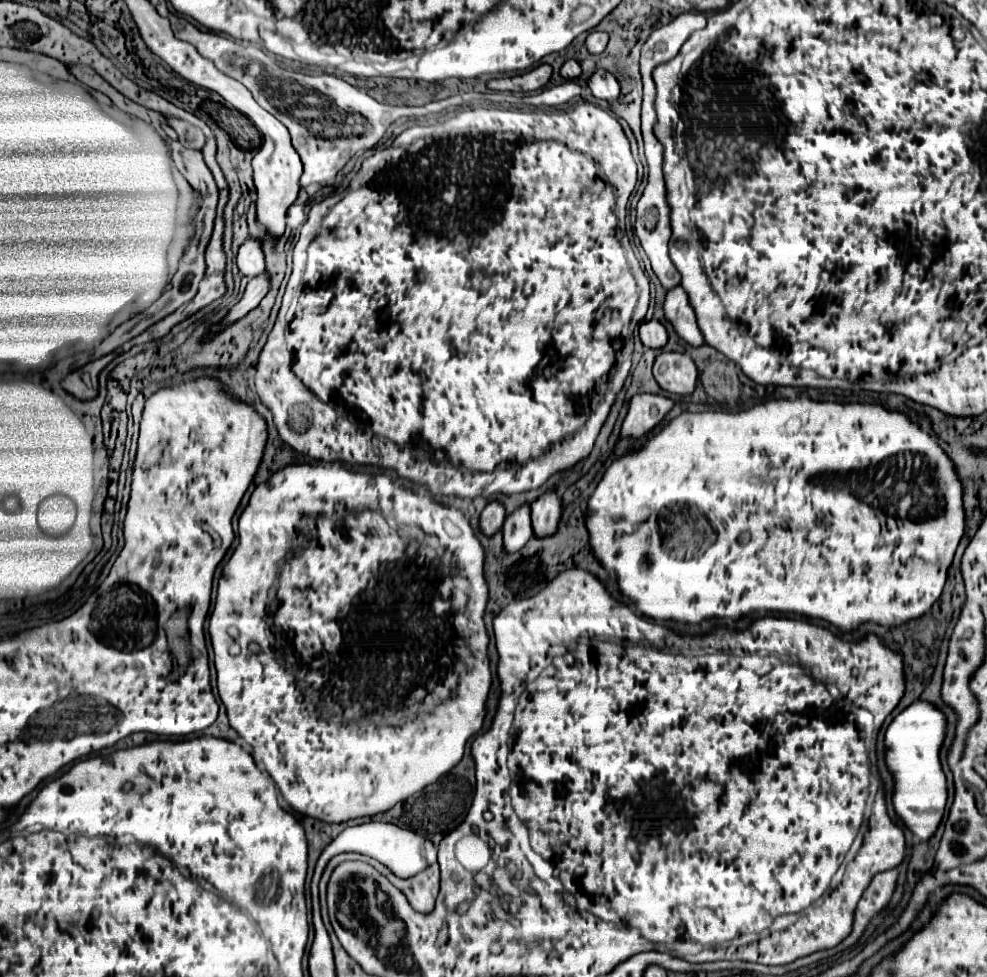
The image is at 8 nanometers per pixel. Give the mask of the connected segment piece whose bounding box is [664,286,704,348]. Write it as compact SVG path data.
M682 286L668 290L664 302L664 318L674 326L676 334L690 346L698 348L704 344L704 336L696 324L696 314L688 302L688 294Z

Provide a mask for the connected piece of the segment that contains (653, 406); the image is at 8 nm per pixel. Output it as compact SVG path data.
M636 394L630 402L628 416L624 418L620 438L642 438L662 422L672 406L674 402L662 394Z

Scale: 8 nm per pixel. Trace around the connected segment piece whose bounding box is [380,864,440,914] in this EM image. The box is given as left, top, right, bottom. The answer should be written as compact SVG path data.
M380 864L380 874L384 874L410 902L410 906L416 910L416 912L432 912L434 904L436 904L436 896L438 896L438 864L422 870L420 874L412 876L412 878L396 878L386 866Z

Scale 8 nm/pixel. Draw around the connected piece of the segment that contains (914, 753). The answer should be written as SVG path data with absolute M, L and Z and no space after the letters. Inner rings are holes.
M918 700L900 712L886 730L886 764L894 772L894 810L920 840L930 840L942 822L948 784L940 762L942 742L946 738L946 714L934 704Z

